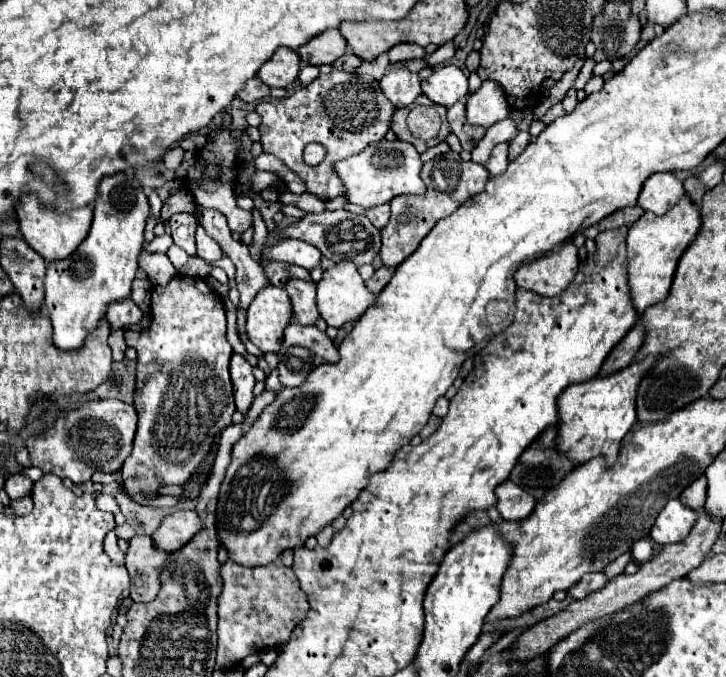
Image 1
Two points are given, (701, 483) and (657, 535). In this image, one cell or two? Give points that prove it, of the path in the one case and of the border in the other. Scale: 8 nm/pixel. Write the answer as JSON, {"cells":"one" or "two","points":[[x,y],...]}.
{"cells":"two","points":[[679,498],[683,505],[686,505],[687,507],[693,509],[693,511],[698,511],[699,513]]}

